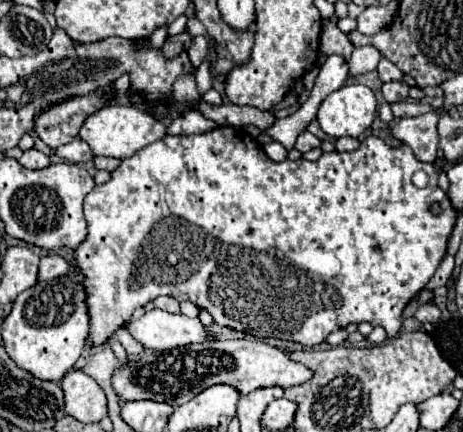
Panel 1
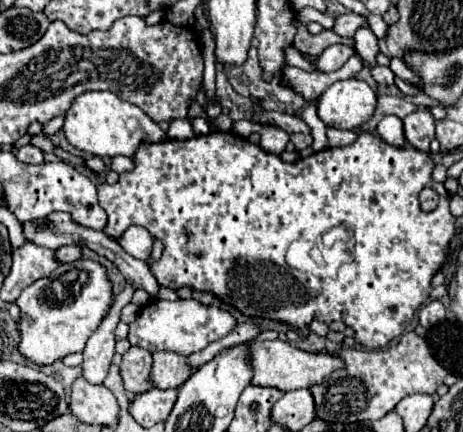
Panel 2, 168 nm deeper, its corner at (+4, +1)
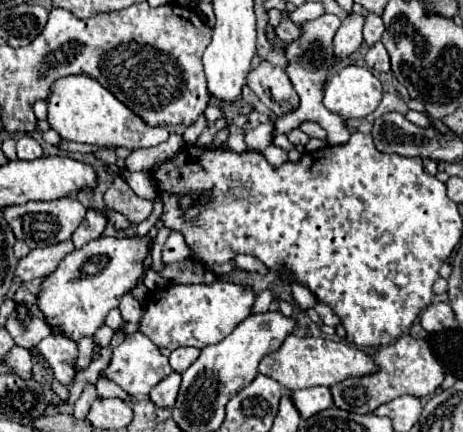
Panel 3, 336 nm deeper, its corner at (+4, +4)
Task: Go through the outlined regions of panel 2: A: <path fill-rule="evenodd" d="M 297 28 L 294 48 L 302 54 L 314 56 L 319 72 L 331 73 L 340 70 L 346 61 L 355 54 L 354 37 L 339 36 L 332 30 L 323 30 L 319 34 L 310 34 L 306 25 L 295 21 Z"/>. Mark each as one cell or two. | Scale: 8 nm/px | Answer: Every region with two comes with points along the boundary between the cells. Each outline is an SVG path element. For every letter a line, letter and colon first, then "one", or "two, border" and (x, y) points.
A: two, border (353, 48), (343, 43), (334, 43), (317, 58)

